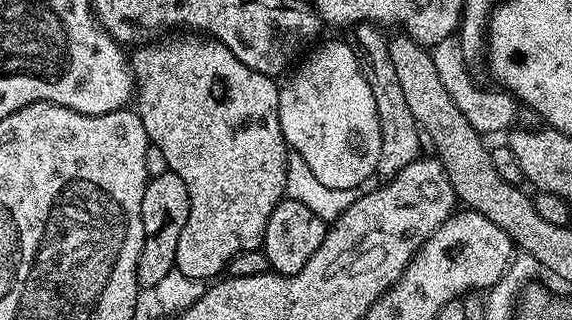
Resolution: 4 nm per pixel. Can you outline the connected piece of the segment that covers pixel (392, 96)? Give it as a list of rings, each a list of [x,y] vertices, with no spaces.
[[[359,21],[349,28],[348,34],[350,34],[348,36],[350,48],[356,53],[360,61],[360,69],[364,73],[364,81],[368,81],[372,89],[372,98],[376,100],[376,113],[380,121],[380,141],[382,142],[377,174],[386,175],[382,177],[393,177],[409,163],[415,163],[423,154],[424,136],[416,117],[412,117],[411,111],[408,110],[402,86],[396,77],[396,68],[392,65],[392,57],[388,57],[386,48],[388,39],[383,28],[370,21]]]

